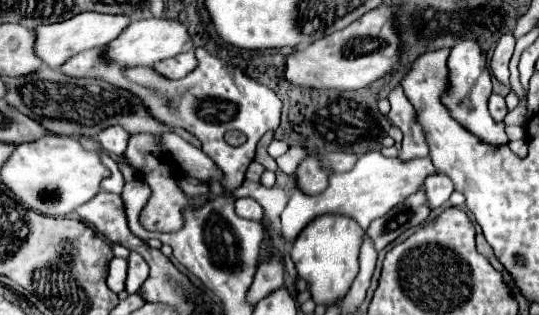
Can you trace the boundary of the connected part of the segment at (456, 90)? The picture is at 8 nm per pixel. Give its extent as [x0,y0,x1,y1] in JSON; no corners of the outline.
[442,39,508,147]

